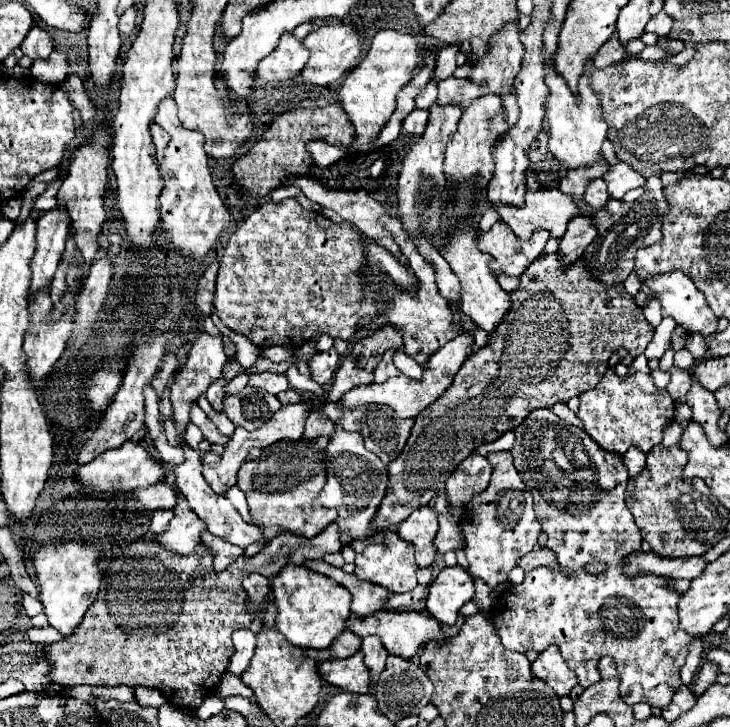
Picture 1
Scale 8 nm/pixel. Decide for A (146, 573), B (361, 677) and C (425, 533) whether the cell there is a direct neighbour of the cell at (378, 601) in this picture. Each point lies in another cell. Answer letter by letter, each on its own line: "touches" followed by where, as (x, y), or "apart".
A: touches (311, 560)
B: apart
C: apart

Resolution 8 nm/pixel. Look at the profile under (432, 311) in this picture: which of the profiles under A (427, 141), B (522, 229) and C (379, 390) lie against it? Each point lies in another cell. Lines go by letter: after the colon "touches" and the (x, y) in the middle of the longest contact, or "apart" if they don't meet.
A: touches (424, 259)
B: apart
C: touches (441, 347)

